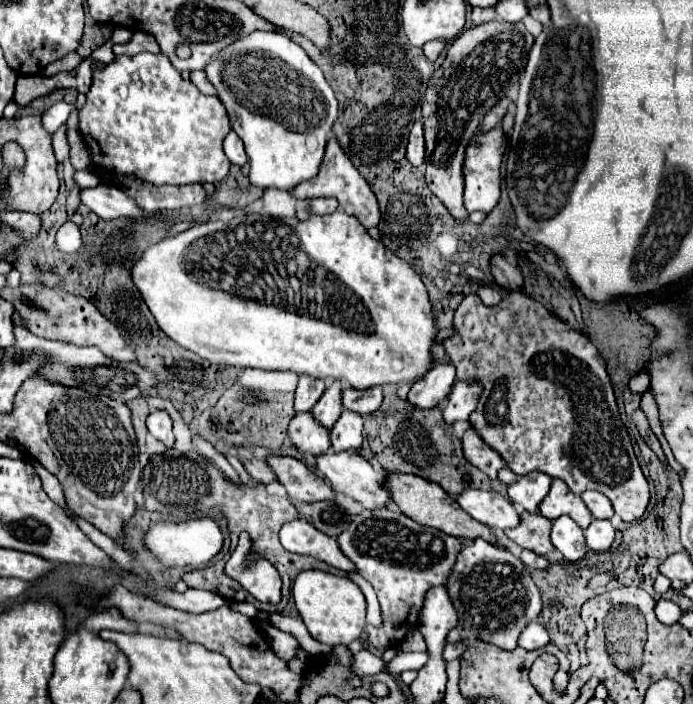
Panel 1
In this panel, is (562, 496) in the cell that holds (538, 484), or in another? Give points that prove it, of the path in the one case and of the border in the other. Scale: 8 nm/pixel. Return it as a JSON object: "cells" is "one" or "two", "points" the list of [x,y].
{"cells":"two","points":[[539,514],[540,503],[542,503],[544,497],[546,497],[546,495],[549,493],[553,478]]}

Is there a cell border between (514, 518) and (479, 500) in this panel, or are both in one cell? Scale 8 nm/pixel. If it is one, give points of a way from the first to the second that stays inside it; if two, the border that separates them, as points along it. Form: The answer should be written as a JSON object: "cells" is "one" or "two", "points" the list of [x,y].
{"cells":"one","points":[[499,515]]}

